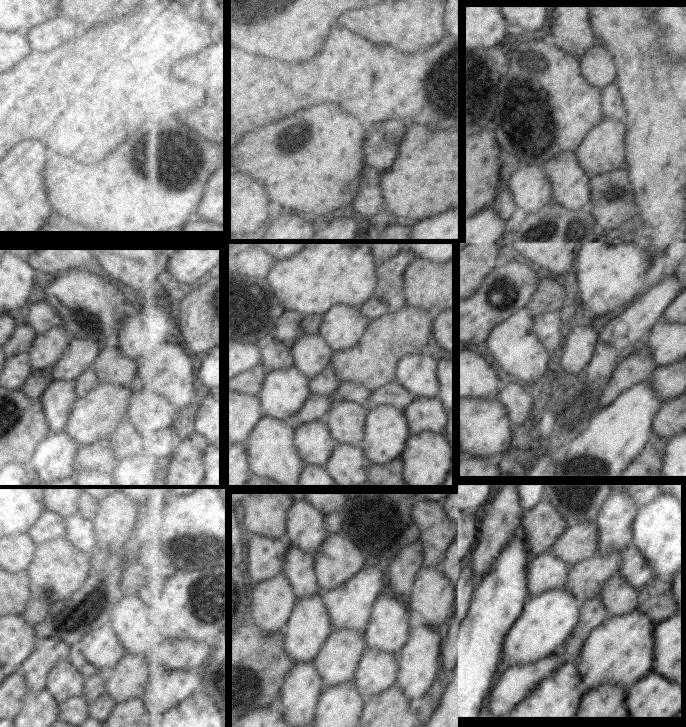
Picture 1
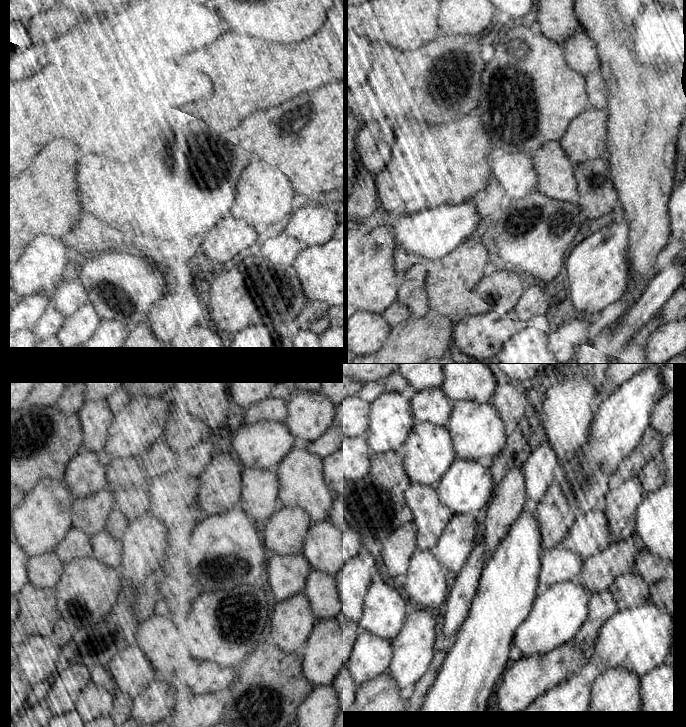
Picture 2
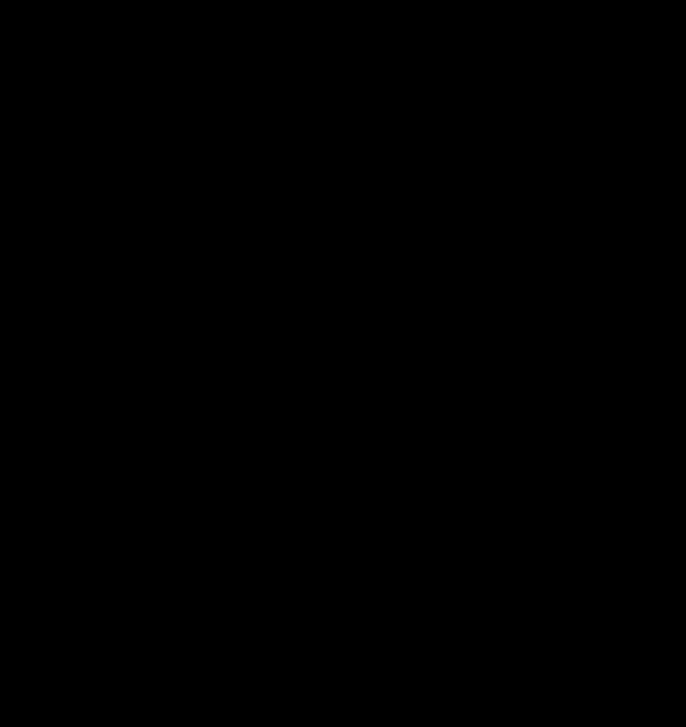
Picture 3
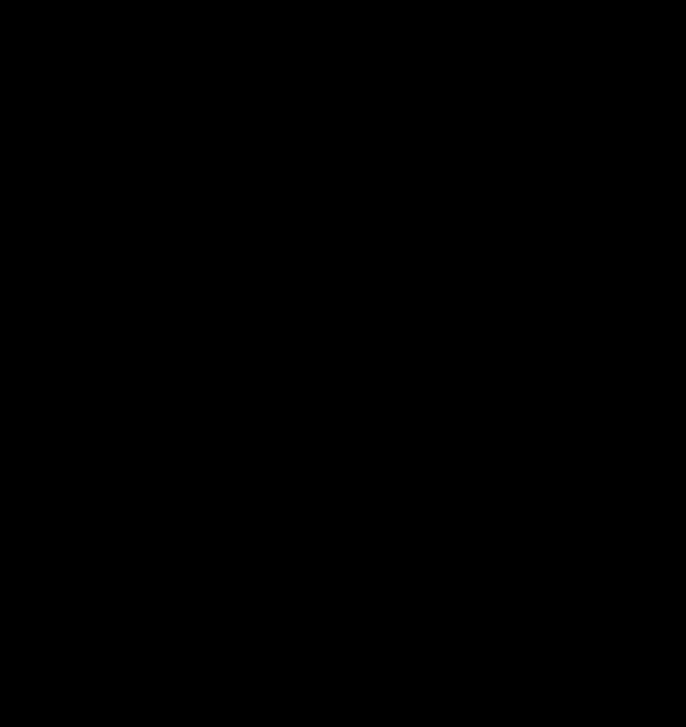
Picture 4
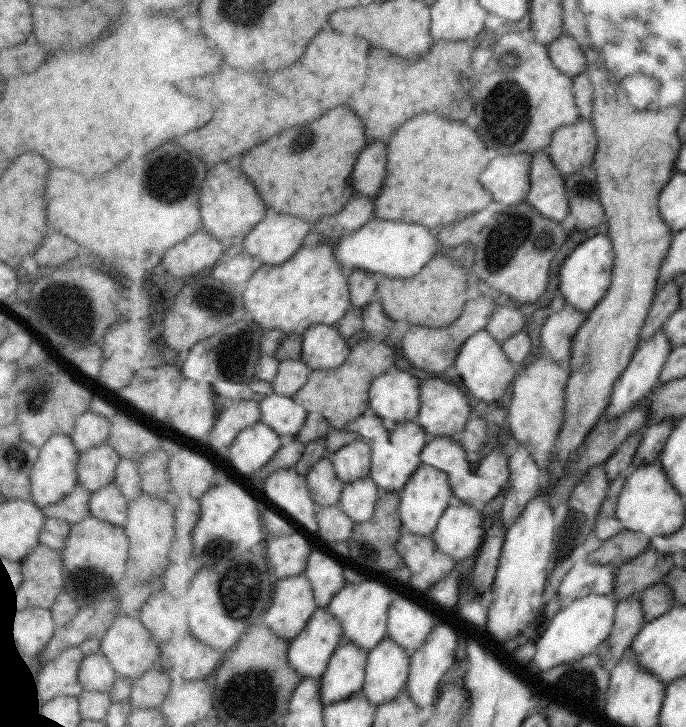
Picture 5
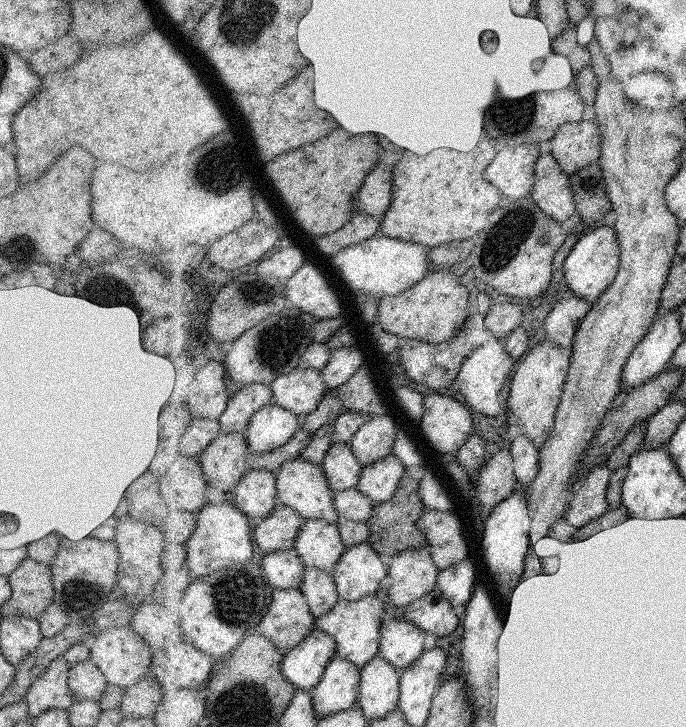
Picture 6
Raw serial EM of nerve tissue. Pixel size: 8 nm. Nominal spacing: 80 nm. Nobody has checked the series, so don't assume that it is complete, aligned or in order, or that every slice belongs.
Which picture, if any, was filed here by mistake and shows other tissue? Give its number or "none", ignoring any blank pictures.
none

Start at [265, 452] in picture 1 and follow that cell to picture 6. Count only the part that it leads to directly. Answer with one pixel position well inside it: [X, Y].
[302, 486]

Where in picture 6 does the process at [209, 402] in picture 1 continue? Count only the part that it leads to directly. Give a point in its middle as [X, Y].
[268, 431]

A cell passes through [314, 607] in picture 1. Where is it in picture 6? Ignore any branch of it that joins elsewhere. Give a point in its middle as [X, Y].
[305, 665]

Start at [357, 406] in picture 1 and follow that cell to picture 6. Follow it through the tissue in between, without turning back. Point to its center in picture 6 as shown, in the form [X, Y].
[374, 442]

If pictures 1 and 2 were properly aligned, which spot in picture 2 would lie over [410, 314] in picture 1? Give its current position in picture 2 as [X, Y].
[432, 317]

